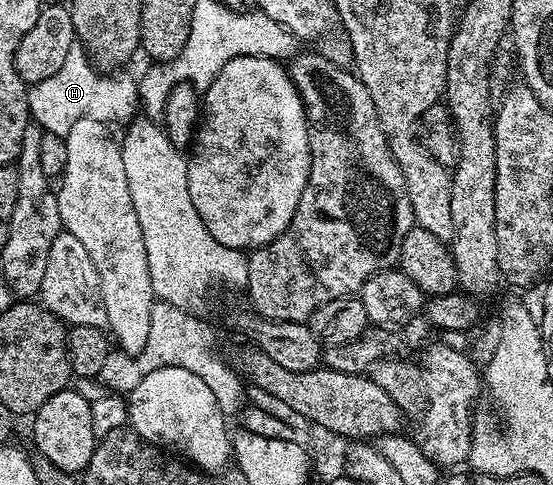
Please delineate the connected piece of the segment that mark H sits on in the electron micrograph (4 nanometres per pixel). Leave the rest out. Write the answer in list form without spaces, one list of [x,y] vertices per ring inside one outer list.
[[[74,40],[66,54],[65,63],[58,72],[29,87],[29,117],[45,133],[63,138],[72,128],[72,124],[82,118],[113,125],[126,124],[137,115],[140,108],[139,83],[134,76],[132,78],[126,74],[119,74],[101,74],[93,66],[84,46]]]

